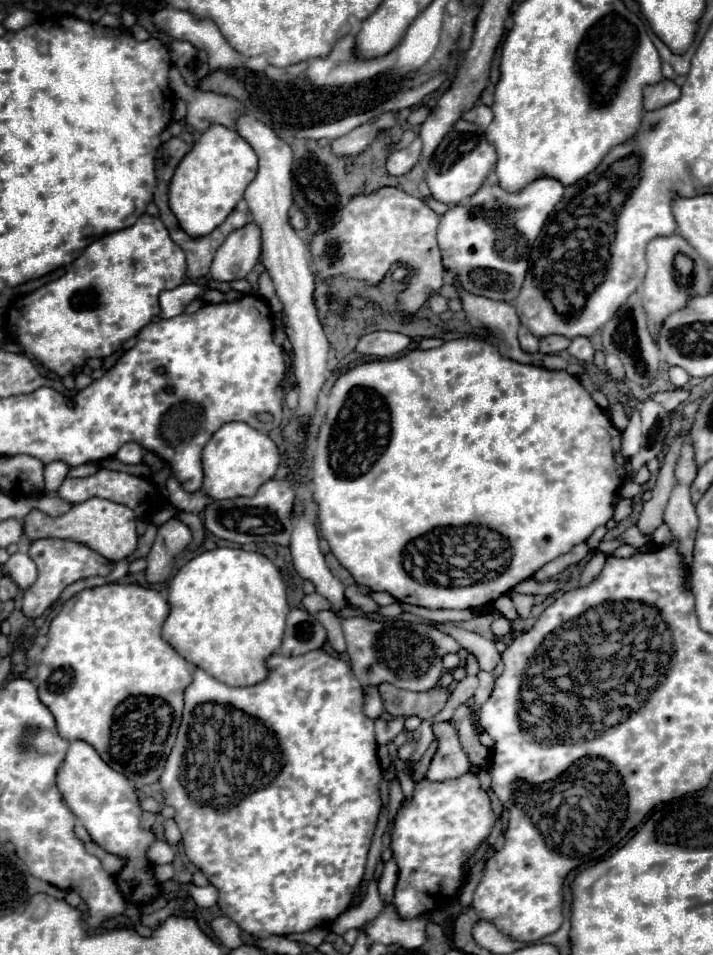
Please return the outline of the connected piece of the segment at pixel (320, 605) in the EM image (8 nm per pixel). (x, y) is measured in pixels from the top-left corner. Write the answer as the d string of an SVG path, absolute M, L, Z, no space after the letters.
M318 593L304 595L302 607L304 607L308 613L318 613L318 611L322 611L322 609L330 609L330 607L328 607L328 601L326 601L322 595L318 595Z

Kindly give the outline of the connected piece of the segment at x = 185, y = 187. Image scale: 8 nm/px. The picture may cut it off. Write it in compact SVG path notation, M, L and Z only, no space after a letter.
M210 125L194 141L194 147L180 161L170 181L170 209L180 227L188 235L208 235L208 231L214 231L242 199L248 183L256 177L256 169L258 157L250 143L246 143L234 129Z

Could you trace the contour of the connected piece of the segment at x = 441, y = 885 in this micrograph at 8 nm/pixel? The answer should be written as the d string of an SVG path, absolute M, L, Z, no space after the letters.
M466 773L458 779L448 779L442 783L430 783L426 779L416 783L412 801L398 811L398 817L392 829L392 845L390 845L394 851L394 859L398 861L398 867L400 867L396 895L394 895L394 905L398 907L400 915L410 919L422 913L430 913L432 909L438 907L438 901L456 897L464 879L462 875L464 863L476 851L476 847L492 833L494 823L496 821L490 807L490 797L480 789L476 775Z

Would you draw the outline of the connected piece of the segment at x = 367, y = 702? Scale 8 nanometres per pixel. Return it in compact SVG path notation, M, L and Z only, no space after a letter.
M370 685L364 689L364 715L370 717L372 721L380 719L384 715L384 703L382 703L382 697L380 697L380 691L378 687Z

